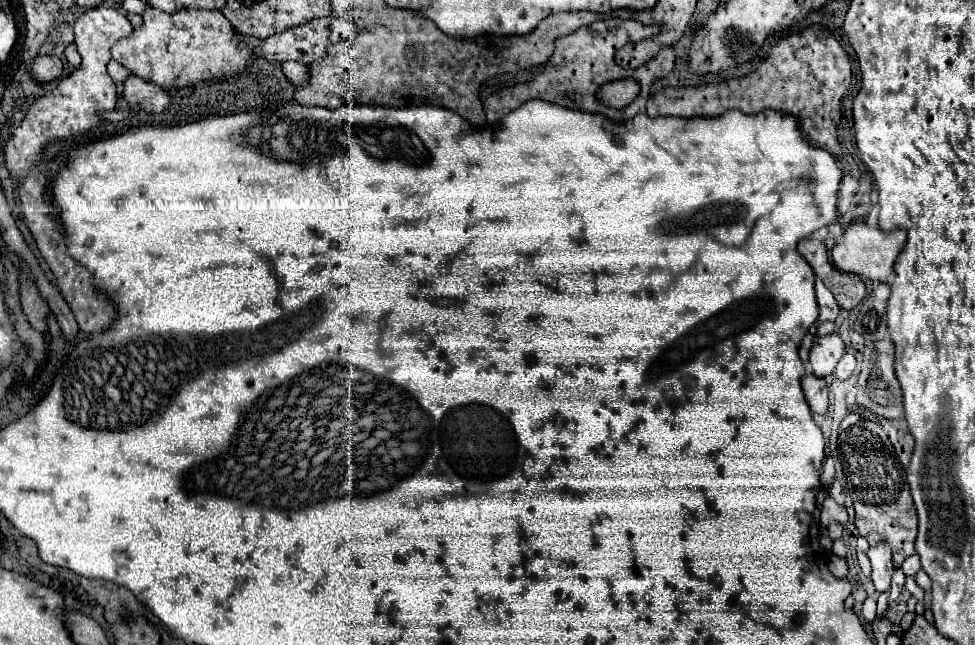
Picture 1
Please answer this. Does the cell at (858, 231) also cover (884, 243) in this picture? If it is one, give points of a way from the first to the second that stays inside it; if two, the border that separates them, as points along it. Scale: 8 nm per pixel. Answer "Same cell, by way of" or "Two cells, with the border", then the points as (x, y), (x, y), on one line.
Same cell, by way of (871, 235)

